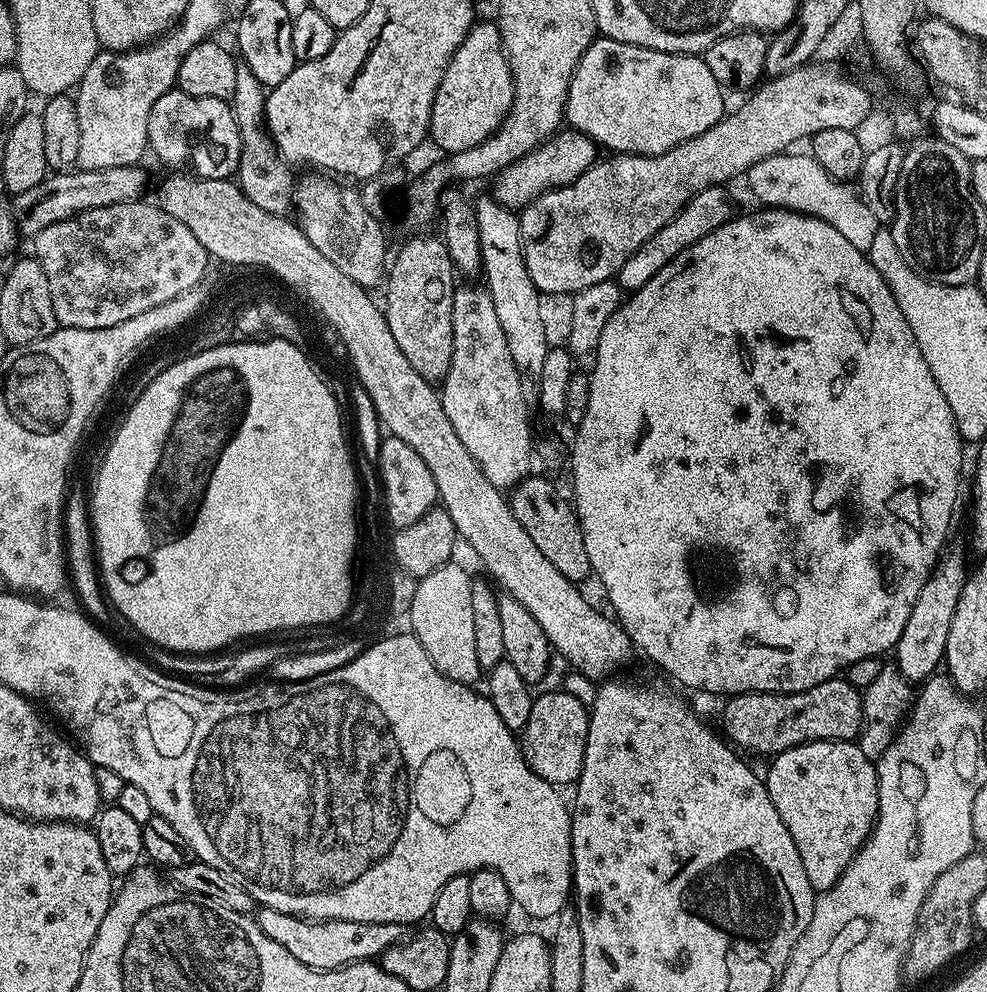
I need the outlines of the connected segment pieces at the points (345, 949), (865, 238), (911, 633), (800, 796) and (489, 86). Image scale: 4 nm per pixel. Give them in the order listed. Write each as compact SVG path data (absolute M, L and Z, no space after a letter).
M261 907L259 911L255 913L254 919L266 938L274 938L274 942L290 950L298 962L321 970L345 968L357 960L375 961L387 948L400 943L406 936L405 925L394 922L371 924L345 920L306 920L303 916L291 916L273 908Z
M789 150L770 158L762 158L762 162L748 168L747 180L749 190L761 200L761 205L785 208L813 216L822 222L830 222L830 226L834 226L834 230L838 230L838 234L845 236L852 245L858 246L858 250L870 250L870 242L878 227L874 214L870 214L866 202L862 202L855 187L843 180L832 180L812 155L799 156L796 150Z
M945 551L936 561L926 586L918 590L914 610L910 610L910 618L906 618L906 626L902 629L902 638L898 638L894 649L894 666L909 682L923 682L929 676L937 675L943 665L950 622L954 622L954 610L958 610L958 598L962 598L962 586L968 581L969 571L970 564L962 553Z
M815 740L799 744L785 752L775 753L771 760L768 776L765 775L763 781L768 787L770 802L774 802L774 810L778 810L778 818L782 818L786 830L790 830L790 838L794 838L794 846L798 846L802 870L806 870L806 878L810 878L813 889L834 886L876 822L878 782L875 763L862 754L859 743L850 740Z
M473 23L452 56L452 61L446 66L442 82L434 94L428 123L431 143L436 143L444 154L478 146L478 142L493 136L498 130L510 110L513 96L512 71L500 41L499 27L495 23Z

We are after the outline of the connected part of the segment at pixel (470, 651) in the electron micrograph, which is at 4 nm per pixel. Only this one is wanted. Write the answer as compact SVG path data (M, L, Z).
M456 562L444 564L434 569L428 576L419 577L412 605L406 615L408 620L412 619L411 635L418 638L430 662L434 662L434 666L446 678L469 686L475 685L477 683L475 680L479 676L481 679L482 676L482 669L474 652L473 607L470 604L472 583L470 577L468 578L467 570L462 565Z

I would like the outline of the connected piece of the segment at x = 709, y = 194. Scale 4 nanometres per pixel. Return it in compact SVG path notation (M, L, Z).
M721 186L694 194L694 198L690 198L690 202L686 202L686 206L682 206L682 210L678 210L678 214L674 214L674 218L670 218L670 222L666 222L662 230L658 230L658 234L642 242L642 246L638 246L638 250L630 254L626 262L622 262L618 273L621 289L628 294L638 291L642 286L646 286L646 282L650 282L650 278L654 278L654 274L658 274L658 270L662 270L662 266L682 254L682 250L698 242L698 238L706 238L706 234L718 230L718 226L722 226L727 220L733 219L734 211L732 212L732 200L728 197L728 190L727 187Z

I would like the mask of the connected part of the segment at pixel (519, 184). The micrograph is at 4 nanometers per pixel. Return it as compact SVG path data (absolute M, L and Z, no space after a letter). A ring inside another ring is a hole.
M566 128L550 136L535 151L527 152L521 160L505 168L495 177L493 184L496 185L490 188L490 192L502 206L519 210L549 189L568 185L594 164L597 158L598 146L588 136Z

